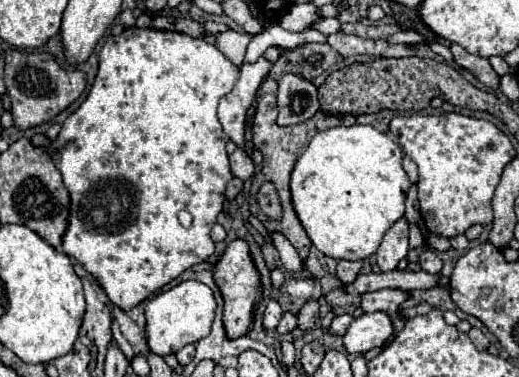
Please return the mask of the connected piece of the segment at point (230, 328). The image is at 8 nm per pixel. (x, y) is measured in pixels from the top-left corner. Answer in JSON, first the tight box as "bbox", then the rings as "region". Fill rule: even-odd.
{"bbox":[214,239,262,337],"region":[[[236,239],[228,245],[226,253],[220,257],[220,261],[214,267],[214,281],[222,293],[224,299],[224,311],[222,319],[226,325],[226,337],[242,337],[250,331],[252,327],[252,317],[254,317],[254,307],[262,299],[262,285],[260,285],[260,275],[250,259],[248,245],[242,239]]]}

